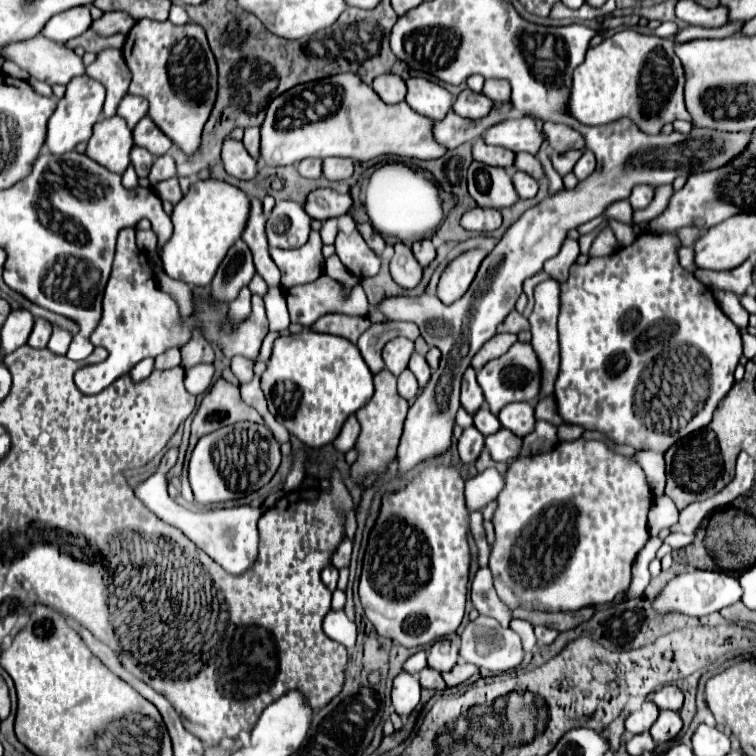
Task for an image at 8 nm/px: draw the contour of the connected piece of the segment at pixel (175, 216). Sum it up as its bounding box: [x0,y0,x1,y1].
[160,180,248,286]

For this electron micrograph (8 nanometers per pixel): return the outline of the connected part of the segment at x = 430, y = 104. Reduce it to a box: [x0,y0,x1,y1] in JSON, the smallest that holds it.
[406,78,454,122]

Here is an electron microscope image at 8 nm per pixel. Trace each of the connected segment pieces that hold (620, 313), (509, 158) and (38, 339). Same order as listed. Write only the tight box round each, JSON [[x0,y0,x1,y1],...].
[[554,232,742,452],[472,138,516,170],[28,320,52,350]]

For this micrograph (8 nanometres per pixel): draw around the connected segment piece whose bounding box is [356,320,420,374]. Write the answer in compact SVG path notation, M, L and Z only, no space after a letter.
M388 320L388 322L378 322L378 324L372 324L360 338L358 338L358 350L362 354L362 358L366 360L368 368L376 374L382 370L382 348L388 340L396 338L396 336L408 336L410 340L416 340L420 336L416 324L412 322L394 322L394 320Z

